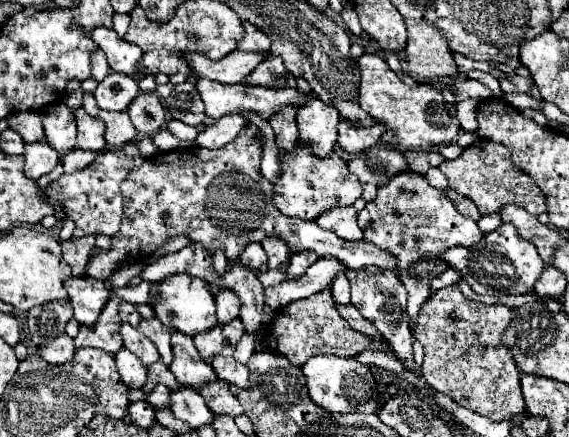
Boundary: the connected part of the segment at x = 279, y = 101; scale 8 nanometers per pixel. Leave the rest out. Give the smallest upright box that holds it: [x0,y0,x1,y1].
[196,79,312,119]

